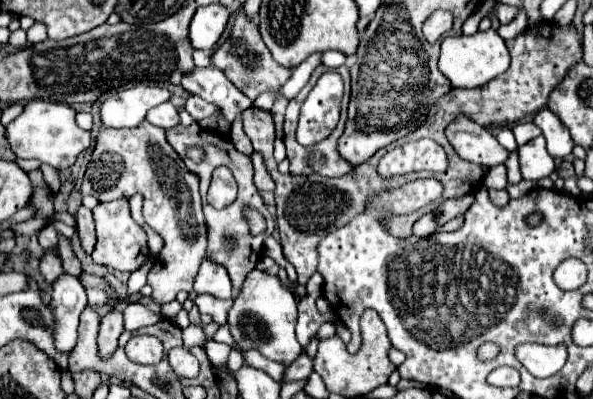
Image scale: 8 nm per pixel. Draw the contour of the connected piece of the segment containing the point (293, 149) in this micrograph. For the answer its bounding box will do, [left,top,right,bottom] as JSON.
[283,65,351,177]

